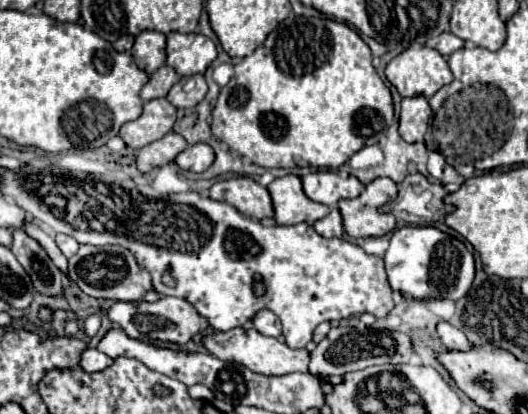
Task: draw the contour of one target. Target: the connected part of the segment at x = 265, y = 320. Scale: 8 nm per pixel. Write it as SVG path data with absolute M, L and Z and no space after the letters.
M260 310L254 318L252 318L252 324L254 328L264 334L264 336L274 336L278 338L282 334L282 324L280 324L280 318L270 312L270 310Z

